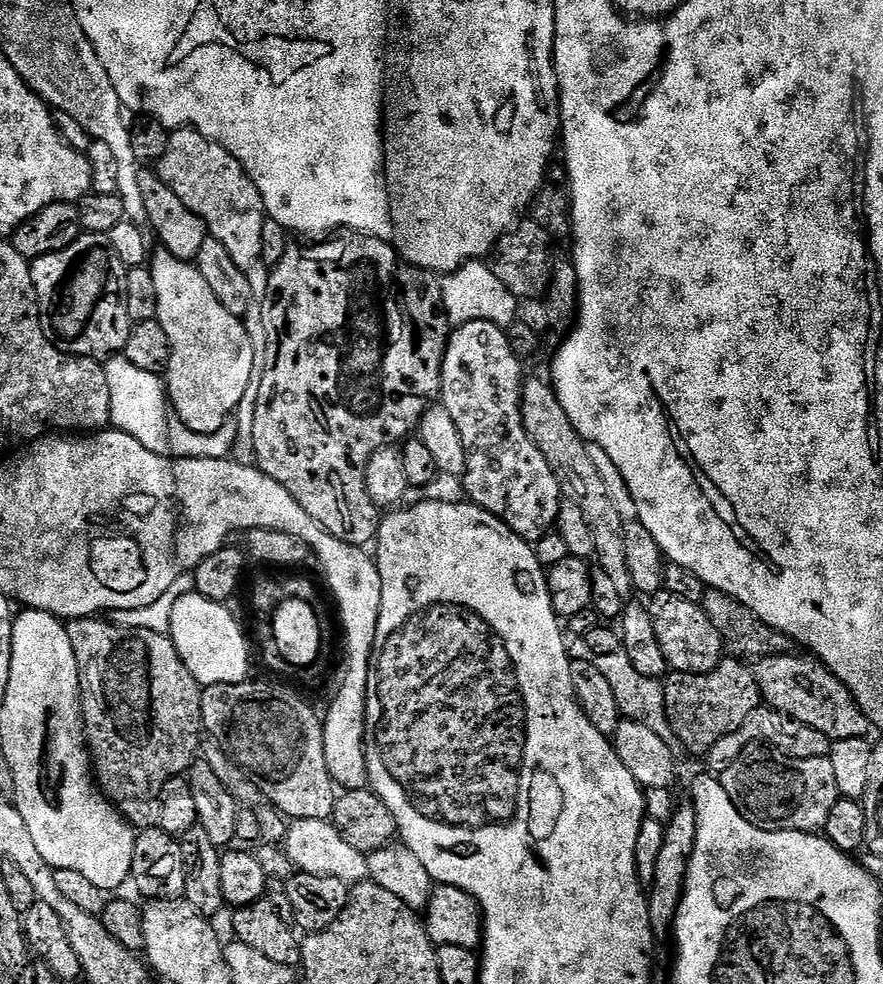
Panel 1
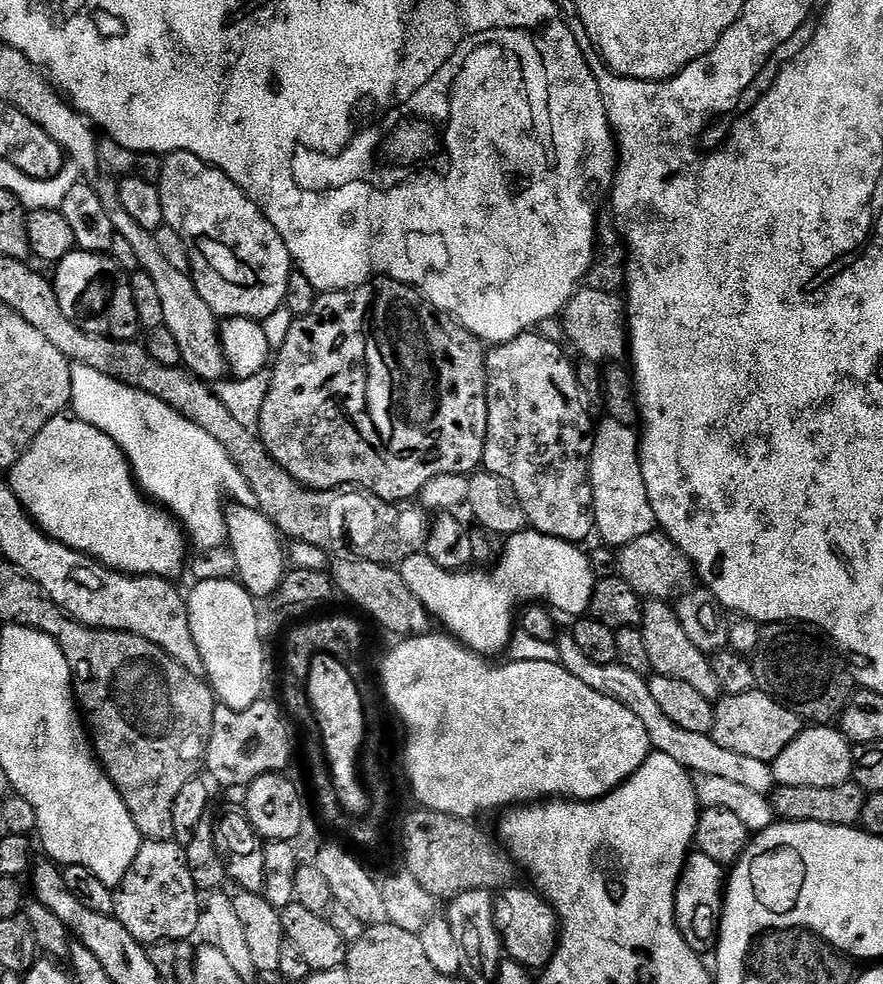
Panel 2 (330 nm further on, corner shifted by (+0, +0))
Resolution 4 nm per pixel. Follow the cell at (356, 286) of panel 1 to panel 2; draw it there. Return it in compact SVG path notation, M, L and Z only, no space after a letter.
M373 278L345 292L321 292L315 298L316 305L305 316L297 315L293 319L288 333L279 341L280 353L277 356L275 353L270 368L272 381L262 402L258 425L258 435L268 456L303 488L326 490L351 486L393 502L408 502L419 497L422 486L430 482L430 478L438 478L438 474L475 473L484 463L484 438L488 428L488 396L484 387L486 352L481 341L466 331L447 328L445 321L415 288L397 280Z

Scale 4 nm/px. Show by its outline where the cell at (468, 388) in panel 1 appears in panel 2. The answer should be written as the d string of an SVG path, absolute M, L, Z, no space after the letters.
M536 330L523 332L510 342L487 349L484 387L488 396L488 428L484 438L483 467L512 487L531 531L579 545L584 542L580 540L593 535L596 527L587 458L594 420L584 409L586 400L580 394L573 361L564 357L563 350L554 341L538 333Z

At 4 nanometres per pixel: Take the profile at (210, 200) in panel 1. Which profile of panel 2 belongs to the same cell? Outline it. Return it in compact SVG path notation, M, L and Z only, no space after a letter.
M169 152L163 157L160 166L160 201L162 202L162 214L164 215L164 223L169 228L173 228L178 234L178 238L182 238L182 242L188 251L188 266L194 286L198 290L198 294L202 298L202 302L206 302L206 306L210 306L210 310L218 318L231 318L233 316L241 316L247 320L263 321L285 307L284 299L288 296L288 279L291 278L292 272L294 276L294 265L292 256L286 250L286 242L282 242L282 238L278 234L278 230L274 230L271 222L264 217L264 212L252 201L246 193L240 189L225 172L220 172L211 164L202 162L194 154L189 152Z

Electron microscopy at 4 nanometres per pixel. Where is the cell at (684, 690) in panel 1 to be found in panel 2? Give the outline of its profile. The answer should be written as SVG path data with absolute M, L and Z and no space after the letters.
M751 690L744 693L725 695L715 701L713 726L710 733L714 742L722 746L722 750L734 750L734 754L746 754L746 758L758 758L771 765L802 731L802 721L784 704L768 695L767 692Z

